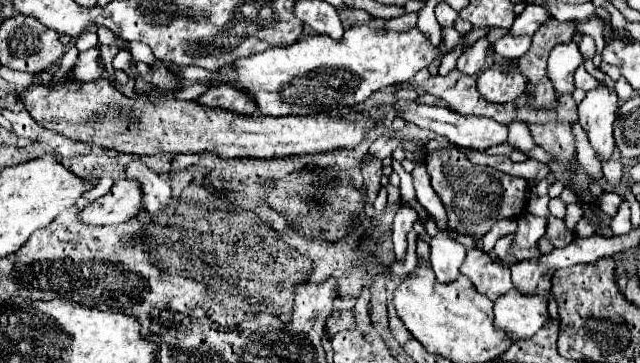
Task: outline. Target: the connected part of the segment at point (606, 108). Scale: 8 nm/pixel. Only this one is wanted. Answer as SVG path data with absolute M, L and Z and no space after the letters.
M599 84L589 90L585 100L579 104L579 124L585 128L597 158L609 160L615 148L613 122L617 112L617 94L607 84Z

